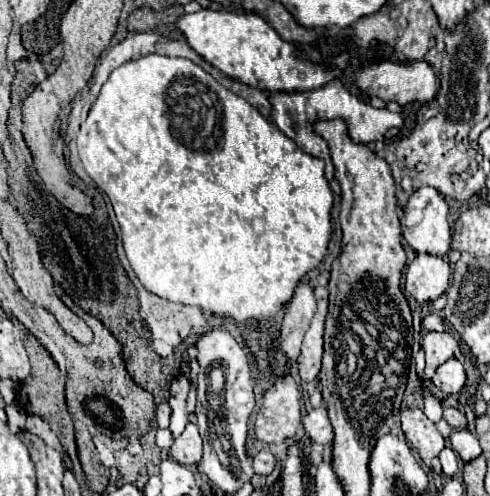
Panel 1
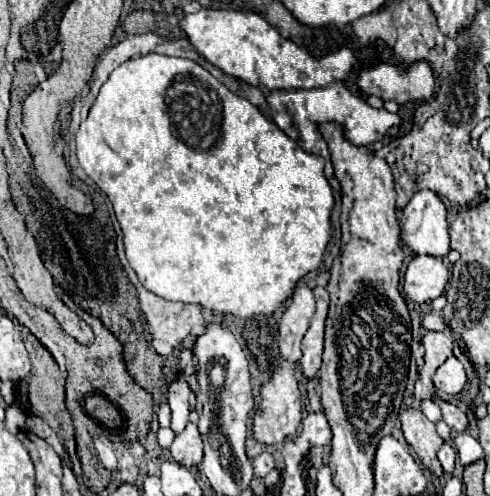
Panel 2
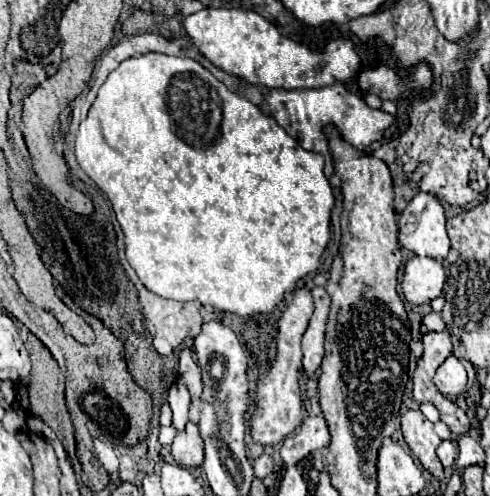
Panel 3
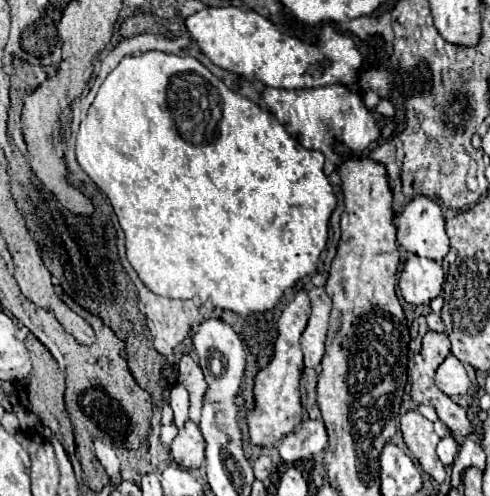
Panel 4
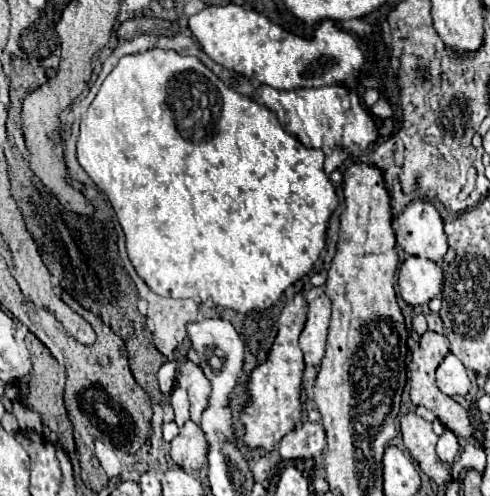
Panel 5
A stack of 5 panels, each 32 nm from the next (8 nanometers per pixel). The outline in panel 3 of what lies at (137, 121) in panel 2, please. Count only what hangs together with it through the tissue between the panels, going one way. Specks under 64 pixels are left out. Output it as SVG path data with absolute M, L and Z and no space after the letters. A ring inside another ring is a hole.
M150 52L138 58L124 60L100 86L86 120L80 122L80 130L76 134L76 158L80 168L112 202L116 218L126 236L126 258L138 274L140 282L150 292L168 300L200 300L202 306L212 306L214 310L232 312L242 318L254 314L268 314L284 300L286 292L294 290L300 278L318 268L320 258L330 240L330 212L334 208L334 194L322 172L324 158L316 152L304 150L276 124L272 116L266 116L250 100L230 92L220 80L216 80L204 66L200 66L192 58Z

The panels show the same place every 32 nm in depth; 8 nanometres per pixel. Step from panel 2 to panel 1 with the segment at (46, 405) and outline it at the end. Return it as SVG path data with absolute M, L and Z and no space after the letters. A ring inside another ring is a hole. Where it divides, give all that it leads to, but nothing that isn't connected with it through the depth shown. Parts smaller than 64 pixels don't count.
M28 334L26 342L26 352L28 352L28 358L32 362L32 372L30 372L30 382L28 382L28 400L30 400L30 406L32 406L32 414L44 418L52 430L56 430L64 450L68 452L74 468L74 476L82 476L82 468L78 466L78 456L76 456L76 442L74 442L74 426L72 426L72 418L70 418L70 412L66 408L66 398L64 398L64 376L60 374L56 362L52 360L52 356L48 354L48 350L44 346L40 346L40 342Z

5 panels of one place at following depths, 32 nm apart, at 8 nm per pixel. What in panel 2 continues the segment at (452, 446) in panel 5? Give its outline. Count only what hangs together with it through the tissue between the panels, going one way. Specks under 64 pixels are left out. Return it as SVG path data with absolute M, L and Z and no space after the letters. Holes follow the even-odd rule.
M448 442L440 448L438 458L442 460L442 468L444 468L444 472L446 472L446 474L452 474L454 468L456 468L456 452L454 452L454 448L452 448Z

